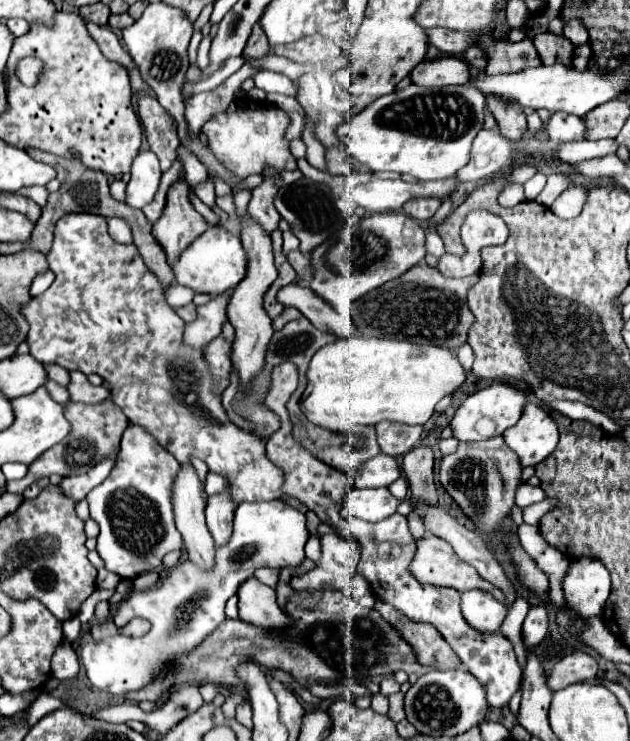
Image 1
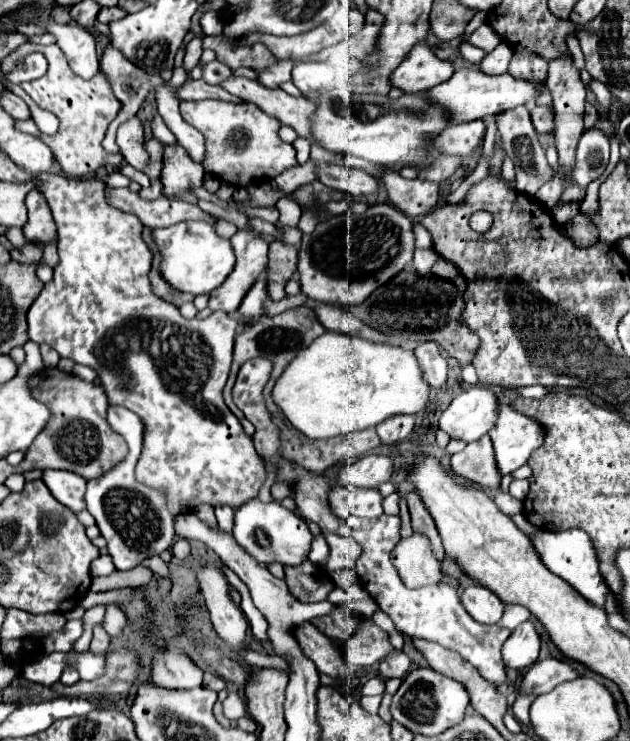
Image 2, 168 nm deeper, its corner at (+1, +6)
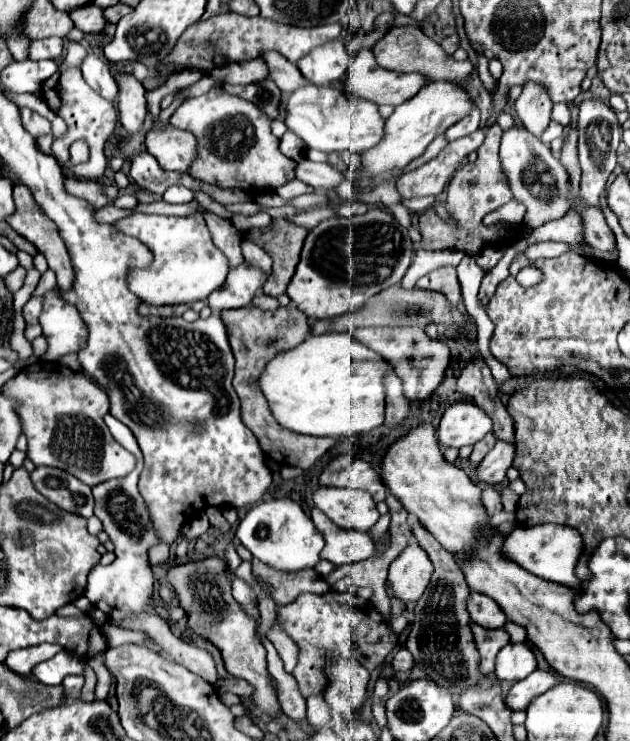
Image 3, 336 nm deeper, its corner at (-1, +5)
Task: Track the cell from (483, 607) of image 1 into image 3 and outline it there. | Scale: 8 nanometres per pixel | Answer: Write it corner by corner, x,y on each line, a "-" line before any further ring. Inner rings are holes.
472,593
468,597
468,613
470,613
474,623
484,625
488,629
504,627
504,623
508,621
508,617
500,609
500,605
484,593

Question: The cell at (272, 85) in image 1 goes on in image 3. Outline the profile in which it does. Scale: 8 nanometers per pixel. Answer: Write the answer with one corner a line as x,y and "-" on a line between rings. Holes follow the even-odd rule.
300,87
286,99
286,119
284,125
288,131
298,135
308,149
318,151
342,151
362,153
374,147
384,133
384,119
378,113
378,107
370,101
360,101
354,105
346,95
334,87

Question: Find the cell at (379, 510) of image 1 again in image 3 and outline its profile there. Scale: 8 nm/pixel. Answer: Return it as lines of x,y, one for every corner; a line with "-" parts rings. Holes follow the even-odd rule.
320,487
312,495
314,505
336,525
354,531
368,531
378,521
376,503
358,489

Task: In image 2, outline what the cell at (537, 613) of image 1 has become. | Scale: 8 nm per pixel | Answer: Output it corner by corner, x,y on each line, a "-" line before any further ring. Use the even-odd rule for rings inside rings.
532,620
522,622
512,630
510,638
502,648
502,658
508,668
526,668
532,666
540,652
540,634
534,628

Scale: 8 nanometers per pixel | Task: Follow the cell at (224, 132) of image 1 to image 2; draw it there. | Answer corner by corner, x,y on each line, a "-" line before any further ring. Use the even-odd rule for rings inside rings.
222,100
180,102
180,114
190,126
194,126
206,138
206,160
204,160
206,172
210,172
210,174
214,174
214,176
218,176
226,182
230,182
232,178
240,178
242,182
256,182
256,180
262,180
262,178
274,178
274,176
282,174
284,170
298,164
294,146
288,144
288,142
282,142
280,136
278,136
282,122
278,118
262,112
252,102
240,102
240,104
222,102

